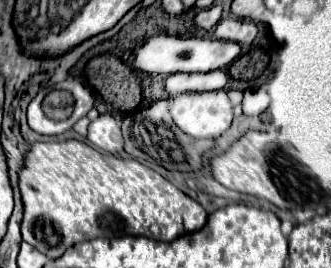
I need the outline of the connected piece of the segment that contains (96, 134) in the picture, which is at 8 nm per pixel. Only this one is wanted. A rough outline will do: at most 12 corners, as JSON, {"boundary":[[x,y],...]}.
{"boundary":[[100,114],[88,128],[88,140],[110,154],[124,150],[118,120]]}

